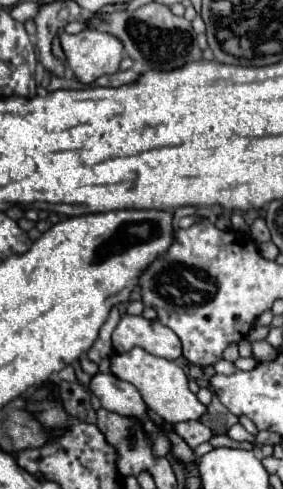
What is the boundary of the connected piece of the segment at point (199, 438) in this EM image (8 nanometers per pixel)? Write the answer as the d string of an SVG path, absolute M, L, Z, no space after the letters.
M179 422L179 424L175 424L175 432L177 432L193 450L195 450L199 444L203 444L203 442L209 442L211 436L213 436L211 428L207 428L207 426L201 424L201 422Z

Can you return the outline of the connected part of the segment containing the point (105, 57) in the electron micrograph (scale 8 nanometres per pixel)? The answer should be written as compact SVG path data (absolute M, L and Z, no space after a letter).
M101 30L61 34L67 66L81 84L93 84L99 76L115 74L123 60L123 46L117 38Z

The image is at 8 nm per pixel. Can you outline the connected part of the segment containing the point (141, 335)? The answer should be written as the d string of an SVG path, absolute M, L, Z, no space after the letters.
M125 314L113 330L113 350L125 354L135 346L165 360L177 360L181 356L181 340L171 328L159 320L151 322L143 316Z

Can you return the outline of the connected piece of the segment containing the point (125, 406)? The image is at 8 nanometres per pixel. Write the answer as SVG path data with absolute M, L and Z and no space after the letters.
M97 372L89 382L91 392L101 400L105 410L117 412L121 416L135 416L143 422L147 434L157 432L157 426L147 418L147 404L141 400L137 388L125 380L119 380L115 374Z

